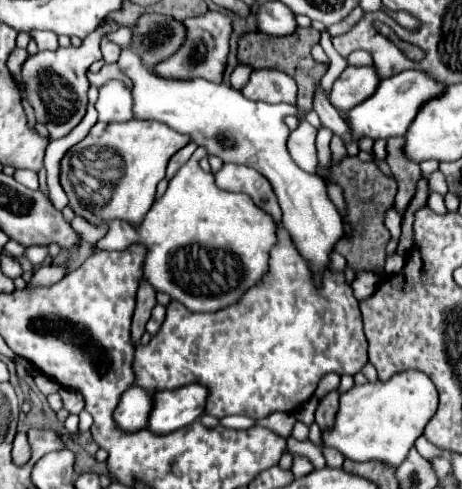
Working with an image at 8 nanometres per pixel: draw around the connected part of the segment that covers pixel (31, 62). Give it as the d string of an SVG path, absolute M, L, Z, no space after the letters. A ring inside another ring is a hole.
M109 21L107 24L99 26L90 35L86 35L86 39L82 39L80 47L58 47L56 51L38 51L36 55L28 57L20 69L22 75L22 87L24 93L28 97L28 103L34 109L36 121L46 125L50 139L60 139L64 135L68 135L84 117L86 113L86 91L90 87L86 71L88 67L96 61L102 59L100 53L100 40L104 35L117 31L120 27Z

